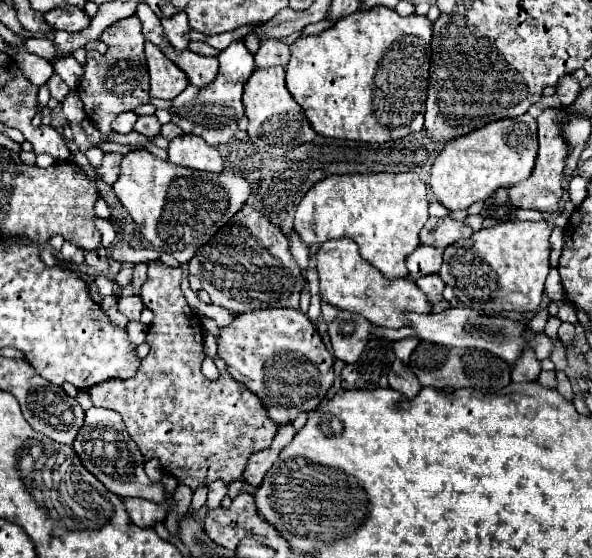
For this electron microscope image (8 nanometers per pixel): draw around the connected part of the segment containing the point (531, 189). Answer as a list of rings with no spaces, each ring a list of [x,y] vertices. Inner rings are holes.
[[[546,109],[540,117],[538,117],[538,141],[540,141],[540,149],[538,149],[538,157],[536,157],[536,167],[532,171],[532,175],[510,187],[508,193],[510,193],[510,201],[514,207],[520,207],[520,209],[538,209],[538,211],[550,211],[554,213],[558,209],[558,203],[562,199],[562,187],[560,187],[560,181],[562,181],[562,171],[564,171],[564,161],[566,157],[570,155],[572,147],[568,145],[566,137],[562,135],[562,129],[558,125],[558,111],[560,109]]]

